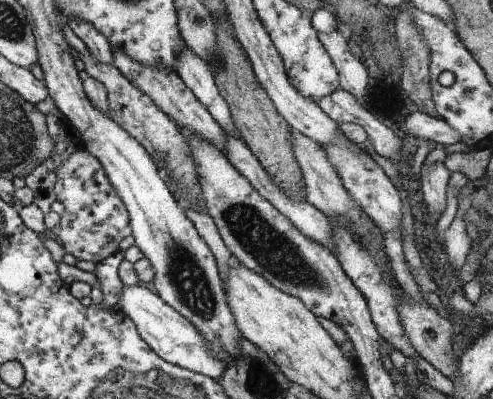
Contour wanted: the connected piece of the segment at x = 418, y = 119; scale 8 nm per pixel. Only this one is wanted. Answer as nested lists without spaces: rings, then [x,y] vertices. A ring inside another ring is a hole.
[[[418,110],[411,113],[404,123],[406,133],[413,134],[422,140],[428,139],[434,142],[448,146],[448,144],[456,144],[462,142],[461,134],[449,125],[442,117],[437,115],[429,115]]]

